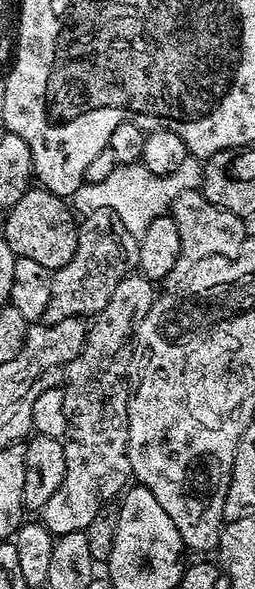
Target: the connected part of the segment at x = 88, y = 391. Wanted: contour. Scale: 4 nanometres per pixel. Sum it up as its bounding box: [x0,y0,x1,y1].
[41,273,157,537]

